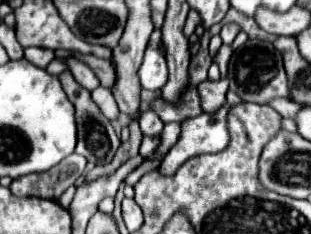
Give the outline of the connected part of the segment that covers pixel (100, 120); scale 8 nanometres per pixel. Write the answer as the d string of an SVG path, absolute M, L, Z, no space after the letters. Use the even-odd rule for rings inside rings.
M62 72L58 78L62 82L68 100L76 106L76 124L78 124L76 152L82 154L90 164L96 166L110 164L120 146L120 140L112 124L92 102L90 92L82 88L70 72Z

